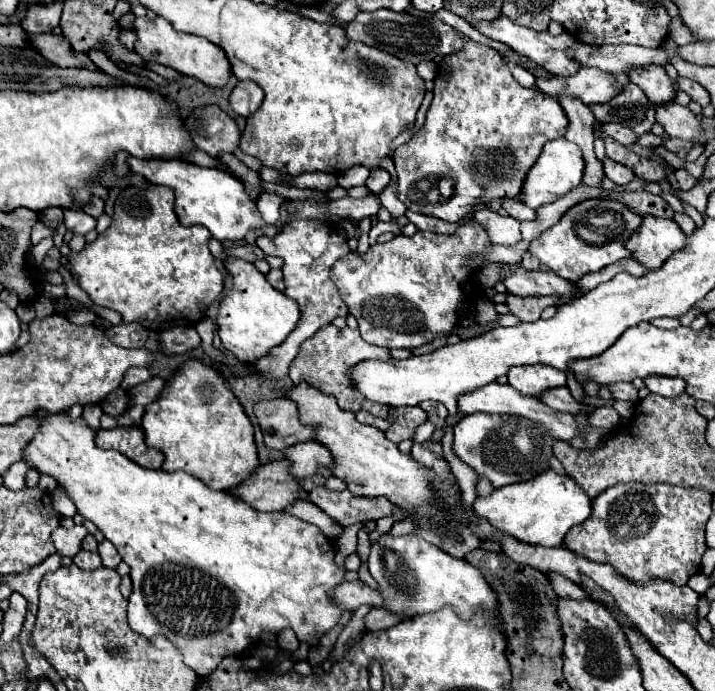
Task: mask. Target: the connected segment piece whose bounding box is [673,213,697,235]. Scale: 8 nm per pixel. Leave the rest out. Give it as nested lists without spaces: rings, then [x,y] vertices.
[[[675,213],[673,219],[675,219],[675,223],[677,223],[677,225],[687,233],[687,235],[691,235],[691,233],[695,231],[695,227],[697,227],[695,221],[693,221],[687,213]]]

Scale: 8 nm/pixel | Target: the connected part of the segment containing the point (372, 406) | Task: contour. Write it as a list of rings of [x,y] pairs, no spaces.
[[[333,323],[321,327],[321,331],[317,331],[313,337],[309,337],[297,357],[293,359],[291,367],[289,367],[289,377],[295,385],[299,385],[301,381],[313,385],[315,389],[327,393],[327,395],[335,395],[337,397],[337,403],[341,409],[349,409],[349,411],[369,411],[381,419],[389,419],[391,417],[391,411],[395,407],[389,407],[389,405],[381,405],[381,403],[373,403],[369,399],[363,399],[363,395],[351,385],[351,379],[349,379],[349,369],[355,367],[357,363],[361,361],[369,361],[369,359],[379,359],[379,361],[389,361],[391,357],[391,351],[385,349],[385,347],[377,347],[377,345],[371,345],[371,343],[365,343],[361,339],[361,333],[359,329],[351,329],[351,327],[335,327]]]

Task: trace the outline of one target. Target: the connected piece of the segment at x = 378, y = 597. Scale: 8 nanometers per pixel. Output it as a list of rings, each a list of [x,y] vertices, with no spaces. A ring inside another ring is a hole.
[[[363,581],[341,583],[341,587],[333,589],[333,599],[337,599],[339,605],[343,605],[345,609],[351,609],[351,611],[357,609],[359,605],[369,605],[369,607],[383,607],[385,605],[381,591],[371,589]]]

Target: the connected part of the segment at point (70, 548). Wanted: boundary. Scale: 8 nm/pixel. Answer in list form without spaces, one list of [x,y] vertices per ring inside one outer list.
[[[75,525],[73,529],[65,529],[65,527],[57,527],[51,535],[57,555],[61,557],[73,557],[81,551],[81,541],[85,539],[87,529],[83,525]]]

